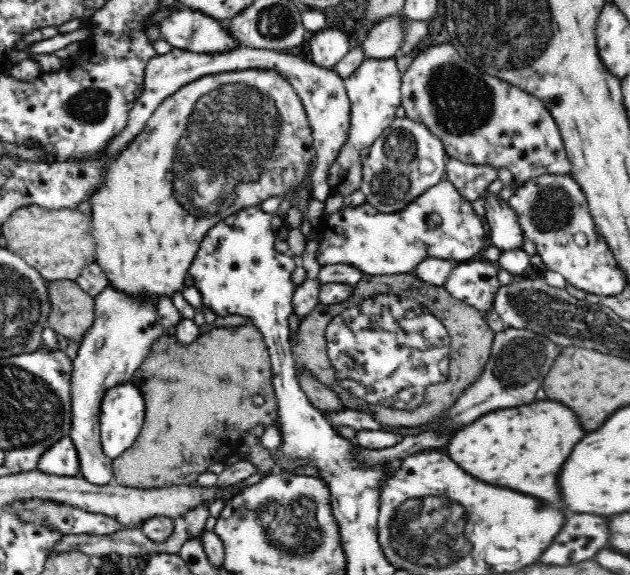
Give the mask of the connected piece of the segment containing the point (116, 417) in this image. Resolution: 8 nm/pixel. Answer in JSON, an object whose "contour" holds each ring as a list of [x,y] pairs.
{"contour":[[[131,381],[119,384],[106,391],[101,400],[99,424],[102,450],[108,458],[118,458],[137,441],[145,420],[145,410],[144,395],[142,395],[138,385]]]}

